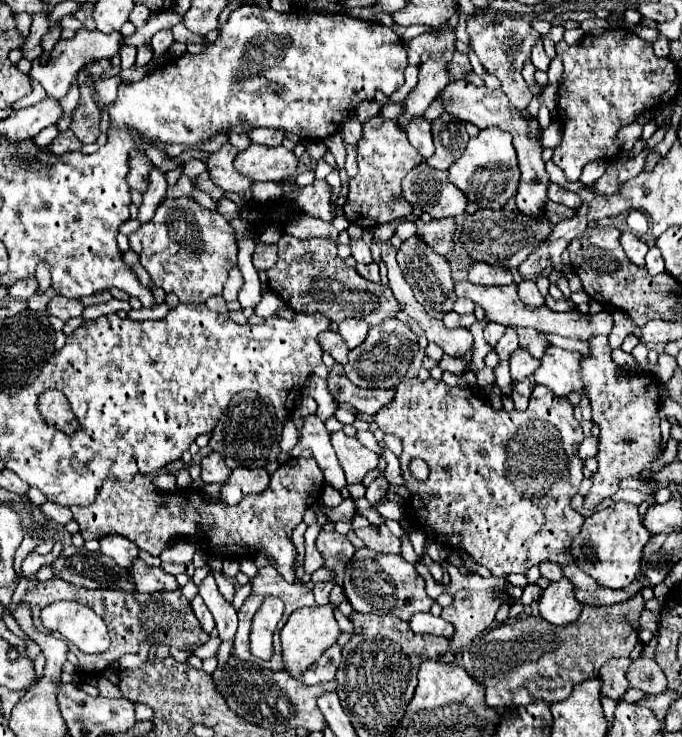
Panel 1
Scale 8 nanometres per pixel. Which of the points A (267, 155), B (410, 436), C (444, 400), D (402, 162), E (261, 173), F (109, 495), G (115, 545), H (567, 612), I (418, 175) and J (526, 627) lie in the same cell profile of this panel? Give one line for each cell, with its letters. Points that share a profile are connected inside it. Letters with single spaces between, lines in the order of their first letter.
A E
B C
D
F
G
H
I
J

